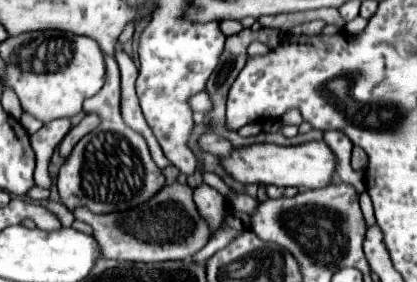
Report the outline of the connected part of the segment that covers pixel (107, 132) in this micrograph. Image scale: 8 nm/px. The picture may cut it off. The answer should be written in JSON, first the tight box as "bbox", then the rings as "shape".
{"bbox":[58,58,166,212],"shape":[[[106,58],[106,82],[102,90],[84,102],[86,112],[98,112],[102,116],[100,126],[84,136],[58,174],[58,192],[66,208],[88,206],[92,212],[126,210],[142,200],[148,200],[166,182],[160,168],[150,158],[146,140],[142,134],[126,126],[120,114],[120,72],[114,58]]]}

